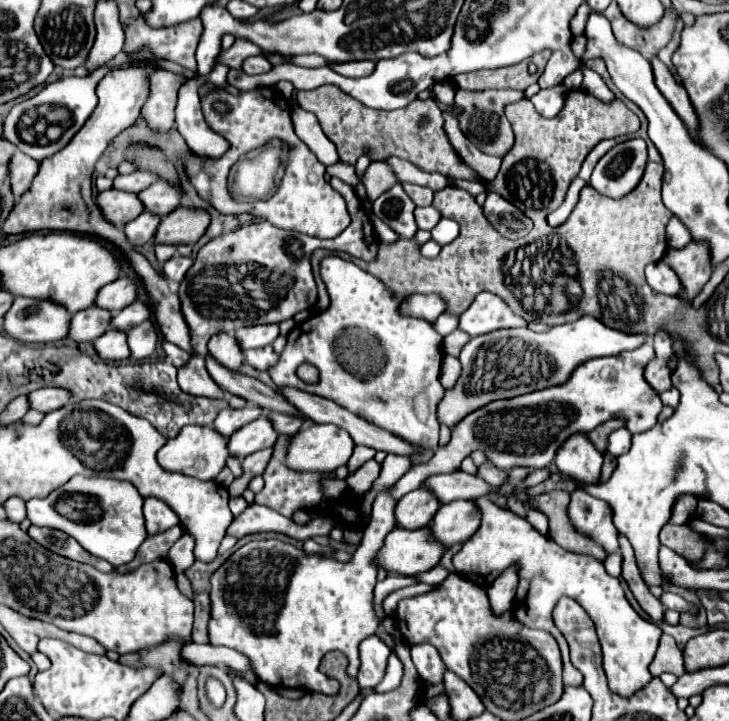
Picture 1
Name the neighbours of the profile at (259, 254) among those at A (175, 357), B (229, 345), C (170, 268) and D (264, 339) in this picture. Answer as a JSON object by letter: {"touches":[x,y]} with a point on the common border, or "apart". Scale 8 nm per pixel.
{"A":{"touches":[186,361]},"B":{"touches":[212,335]},"C":{"touches":[185,273]},"D":{"touches":[254,325]}}

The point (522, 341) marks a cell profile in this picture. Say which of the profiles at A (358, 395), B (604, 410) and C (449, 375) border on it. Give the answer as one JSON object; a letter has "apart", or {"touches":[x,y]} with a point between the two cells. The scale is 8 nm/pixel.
{"A":{"touches":[436,407]},"B":{"touches":[550,385]},"C":{"touches":[458,373]}}

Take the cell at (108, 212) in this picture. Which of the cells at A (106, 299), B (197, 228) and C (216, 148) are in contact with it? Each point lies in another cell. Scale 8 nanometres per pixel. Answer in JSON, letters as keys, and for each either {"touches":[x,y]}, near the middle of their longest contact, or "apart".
{"A":"apart","B":"apart","C":"apart"}

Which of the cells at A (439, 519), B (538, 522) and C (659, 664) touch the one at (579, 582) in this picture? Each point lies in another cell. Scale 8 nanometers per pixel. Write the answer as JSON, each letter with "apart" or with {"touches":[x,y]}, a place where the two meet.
{"A":{"touches":[478,525]},"B":{"touches":[535,527]},"C":{"touches":[653,656]}}

